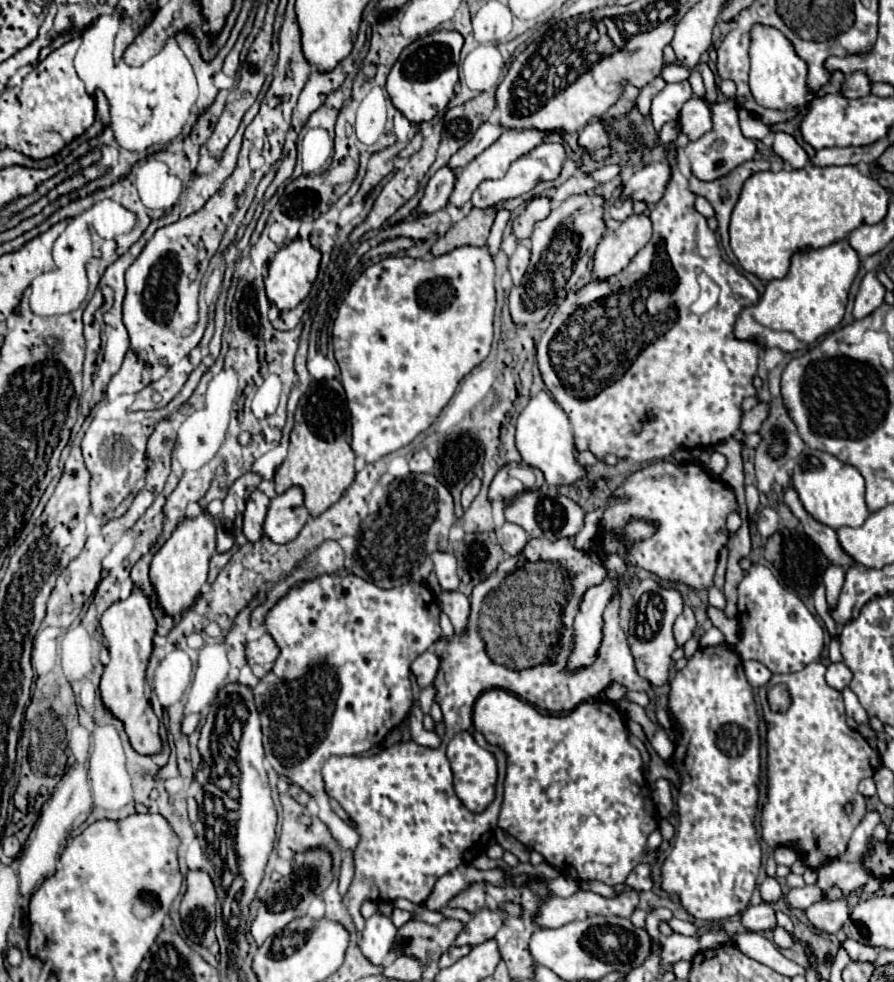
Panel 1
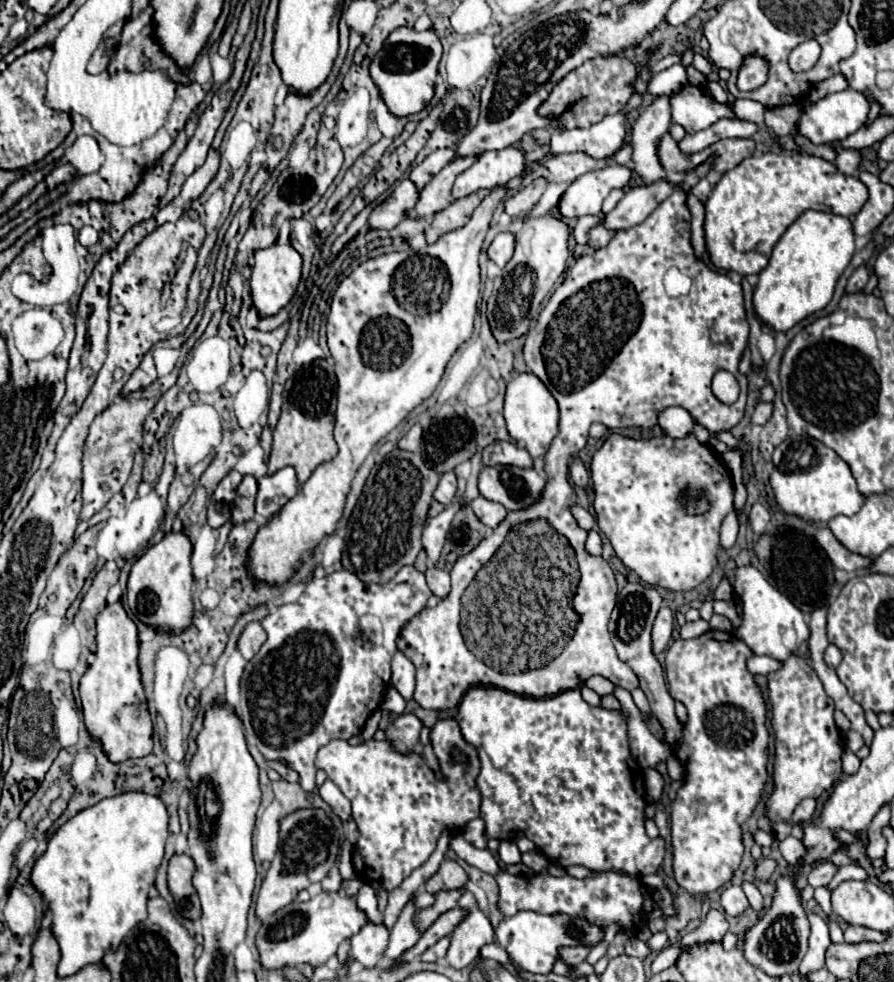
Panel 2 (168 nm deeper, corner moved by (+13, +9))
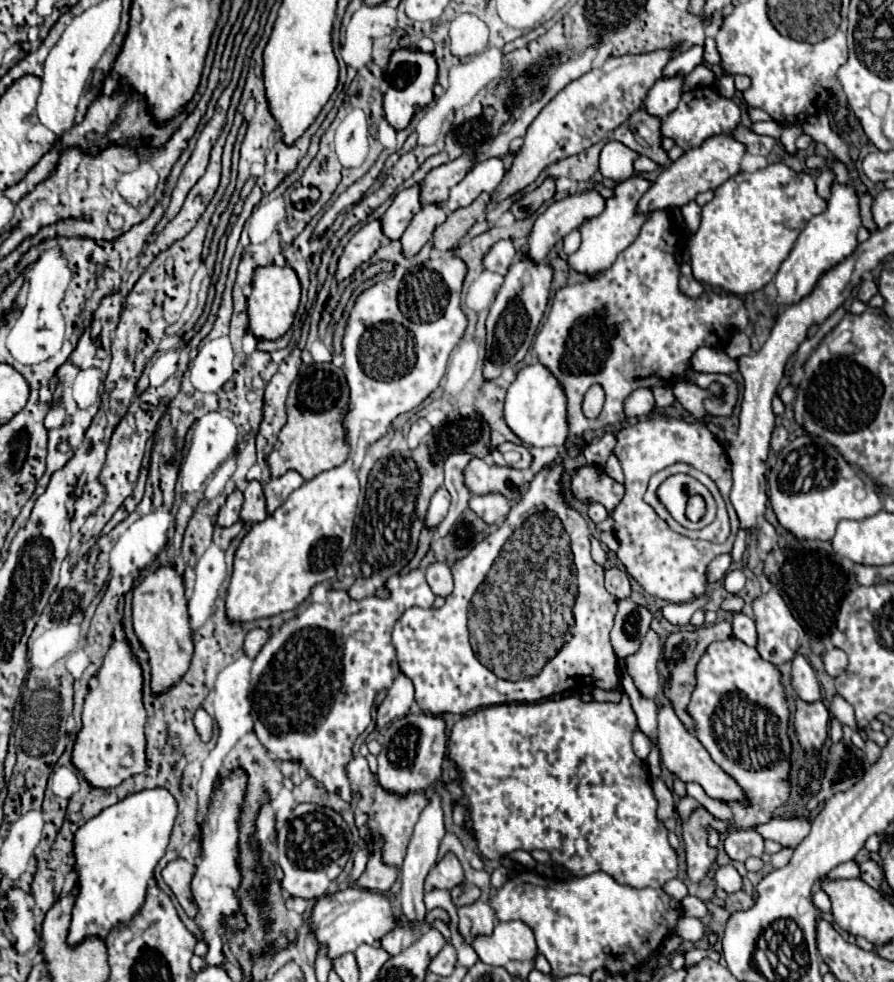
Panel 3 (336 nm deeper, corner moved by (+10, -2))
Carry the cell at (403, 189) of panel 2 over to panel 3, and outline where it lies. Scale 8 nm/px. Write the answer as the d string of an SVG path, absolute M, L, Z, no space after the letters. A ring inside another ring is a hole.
M372 221L366 223L344 247L344 253L338 261L338 269L336 269L336 281L342 281L346 277L350 277L364 261L368 261L376 249L386 243L382 229L380 229L380 221Z

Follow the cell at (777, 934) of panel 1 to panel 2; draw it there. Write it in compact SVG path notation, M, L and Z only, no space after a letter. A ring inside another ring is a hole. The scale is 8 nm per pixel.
M745 882L745 884L743 884L743 892L745 892L745 896L749 898L751 908L753 908L757 914L761 914L763 908L765 908L765 904L763 904L763 896L761 896L761 892L757 890L757 886L755 886L753 882Z

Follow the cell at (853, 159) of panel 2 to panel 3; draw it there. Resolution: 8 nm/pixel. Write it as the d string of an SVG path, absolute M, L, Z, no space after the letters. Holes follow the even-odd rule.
M822 169L816 177L816 193L822 197L822 199L828 199L830 195L830 185L834 181L834 173L830 169Z

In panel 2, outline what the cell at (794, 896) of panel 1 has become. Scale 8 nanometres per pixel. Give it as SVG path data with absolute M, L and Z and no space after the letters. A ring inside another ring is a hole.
M825 862L825 864L817 866L817 868L813 868L813 870L809 872L807 880L809 880L809 884L811 884L813 888L819 888L819 886L827 886L827 884L831 882L831 878L835 876L835 872L837 872L837 868L835 868L833 864Z

